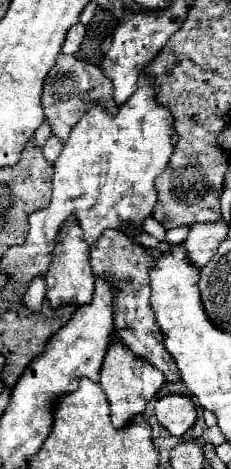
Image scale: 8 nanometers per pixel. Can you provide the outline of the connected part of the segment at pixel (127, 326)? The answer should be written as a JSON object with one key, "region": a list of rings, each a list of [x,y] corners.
{"region":[[[105,230],[97,246],[91,248],[91,266],[93,266],[93,274],[105,280],[113,292],[115,302],[113,302],[111,342],[115,340],[123,342],[137,358],[147,360],[157,370],[161,370],[167,382],[171,384],[181,382],[181,376],[177,374],[177,364],[173,362],[173,356],[165,350],[161,328],[157,326],[153,308],[149,306],[149,296],[151,296],[149,270],[155,266],[155,258],[147,252],[147,248],[125,238],[125,234],[121,234],[119,230]]]}

